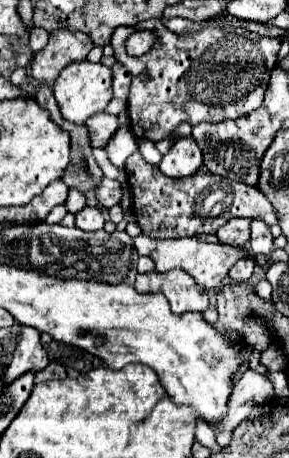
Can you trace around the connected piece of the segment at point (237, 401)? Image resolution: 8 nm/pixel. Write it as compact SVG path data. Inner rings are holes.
M245 368L227 400L227 414L211 422L213 430L235 430L237 424L249 416L249 410L253 410L253 406L257 406L257 402L263 402L265 398L273 398L273 384L265 376Z

